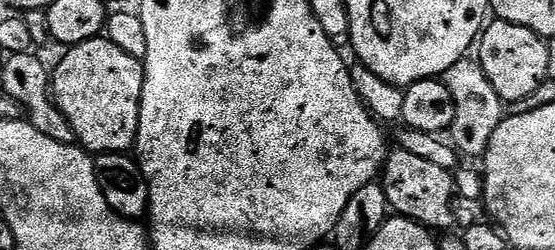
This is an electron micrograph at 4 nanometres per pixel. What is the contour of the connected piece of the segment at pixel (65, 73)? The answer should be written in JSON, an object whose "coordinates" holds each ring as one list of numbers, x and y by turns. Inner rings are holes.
{"coordinates":[[103,36,69,46,63,53,60,63,50,74,50,93,62,116,70,120,77,143,93,155,131,151,136,145,140,123,143,61,126,56,122,48,110,44,110,40]]}

